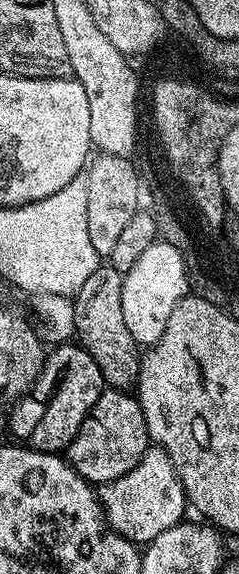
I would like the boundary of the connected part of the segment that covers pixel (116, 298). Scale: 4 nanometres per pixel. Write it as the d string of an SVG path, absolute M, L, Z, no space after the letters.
M100 264L86 284L72 298L74 308L74 338L84 351L98 364L105 383L111 389L131 391L140 375L141 347L137 346L130 328L126 328L126 319L122 317L122 284L124 275L111 264Z

